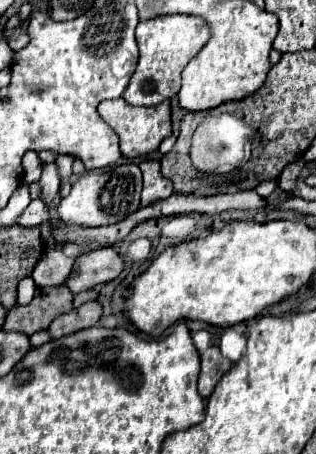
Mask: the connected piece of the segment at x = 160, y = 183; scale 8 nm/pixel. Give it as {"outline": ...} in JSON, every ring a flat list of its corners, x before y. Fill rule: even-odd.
{"outline":[[142,160,140,170,144,174,144,190,142,190,142,206,164,200,174,194,172,182,160,174,160,162]]}

